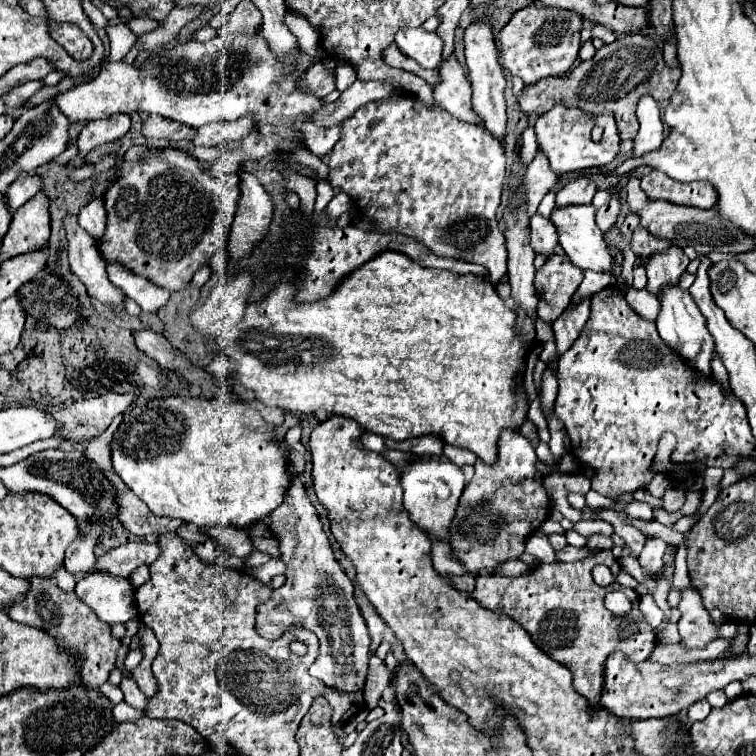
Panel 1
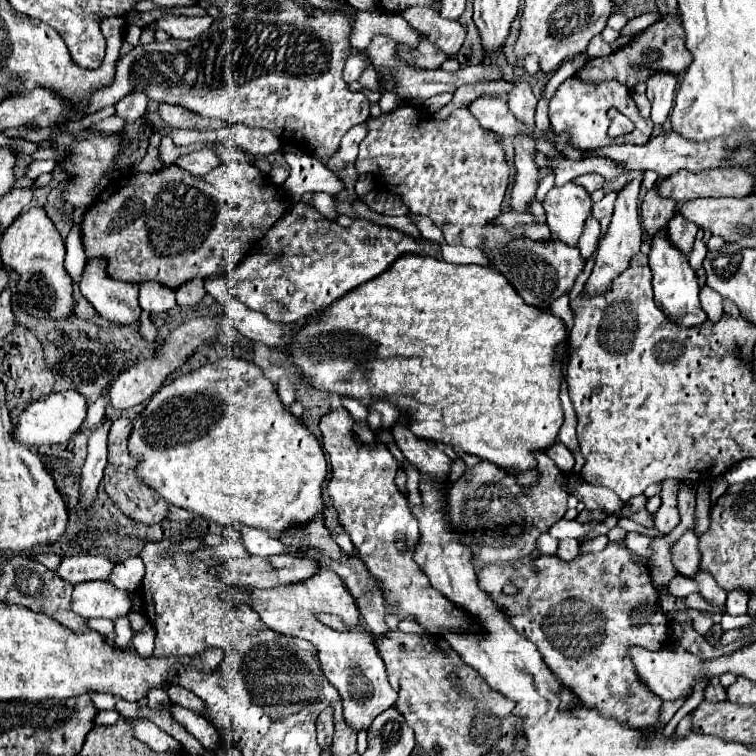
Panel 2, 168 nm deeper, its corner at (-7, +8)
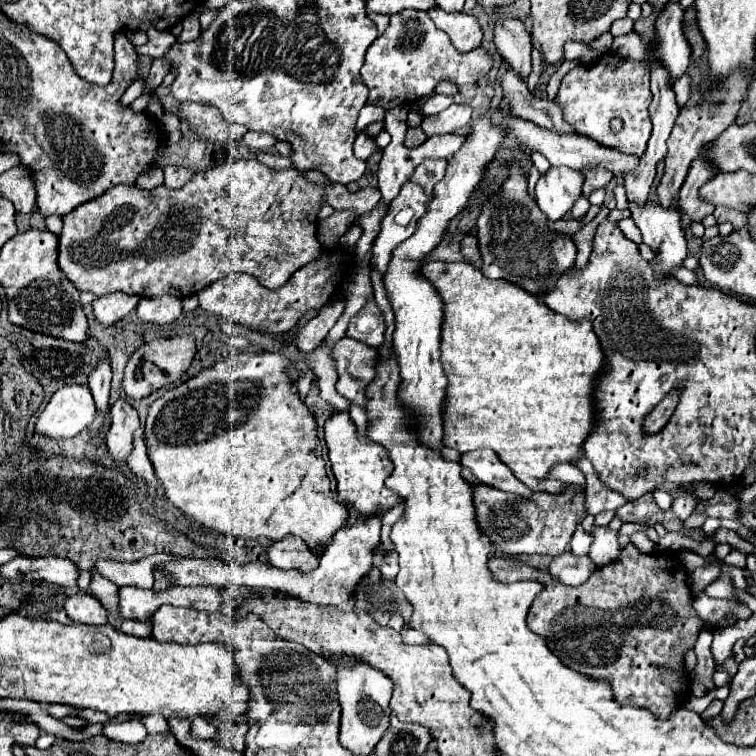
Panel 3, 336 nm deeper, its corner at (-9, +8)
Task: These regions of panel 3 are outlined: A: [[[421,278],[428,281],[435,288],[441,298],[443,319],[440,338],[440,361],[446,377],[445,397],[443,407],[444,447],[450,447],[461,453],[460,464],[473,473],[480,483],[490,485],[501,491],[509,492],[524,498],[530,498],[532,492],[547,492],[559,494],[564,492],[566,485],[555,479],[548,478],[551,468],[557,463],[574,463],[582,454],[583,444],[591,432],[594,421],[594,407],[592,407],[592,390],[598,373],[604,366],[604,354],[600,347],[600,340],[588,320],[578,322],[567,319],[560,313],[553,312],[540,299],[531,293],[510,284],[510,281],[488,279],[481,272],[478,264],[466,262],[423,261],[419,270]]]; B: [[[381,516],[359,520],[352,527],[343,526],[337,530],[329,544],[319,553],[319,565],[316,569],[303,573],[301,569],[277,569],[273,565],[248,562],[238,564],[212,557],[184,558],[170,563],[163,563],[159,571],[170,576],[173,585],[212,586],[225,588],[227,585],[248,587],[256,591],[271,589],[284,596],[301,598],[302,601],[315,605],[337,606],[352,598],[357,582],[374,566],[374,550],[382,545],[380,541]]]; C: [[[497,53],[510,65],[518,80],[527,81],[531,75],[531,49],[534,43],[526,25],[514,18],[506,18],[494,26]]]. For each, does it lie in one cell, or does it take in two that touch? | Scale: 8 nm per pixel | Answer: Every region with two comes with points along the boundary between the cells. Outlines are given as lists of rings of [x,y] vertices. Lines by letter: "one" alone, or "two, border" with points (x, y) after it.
A: two, border (461, 454), (477, 448), (490, 448), (512, 474), (531, 492)
B: one
C: one

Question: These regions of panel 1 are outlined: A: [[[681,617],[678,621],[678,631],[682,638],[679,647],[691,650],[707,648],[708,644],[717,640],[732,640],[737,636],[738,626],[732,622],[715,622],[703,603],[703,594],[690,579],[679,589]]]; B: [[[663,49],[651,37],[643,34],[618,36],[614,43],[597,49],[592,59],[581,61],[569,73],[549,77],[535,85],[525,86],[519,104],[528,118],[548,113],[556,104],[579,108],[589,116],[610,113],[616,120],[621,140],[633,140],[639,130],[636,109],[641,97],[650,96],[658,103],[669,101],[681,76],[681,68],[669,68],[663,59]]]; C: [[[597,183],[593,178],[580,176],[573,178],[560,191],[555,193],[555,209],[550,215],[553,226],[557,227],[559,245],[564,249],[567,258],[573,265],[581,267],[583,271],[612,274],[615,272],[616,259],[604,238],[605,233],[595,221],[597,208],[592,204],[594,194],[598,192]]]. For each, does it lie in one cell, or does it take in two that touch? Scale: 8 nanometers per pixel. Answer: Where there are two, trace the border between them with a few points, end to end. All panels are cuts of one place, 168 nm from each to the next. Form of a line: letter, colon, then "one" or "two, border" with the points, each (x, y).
A: one
B: one
C: two, border (591, 204), (572, 204), (563, 208), (555, 208)

